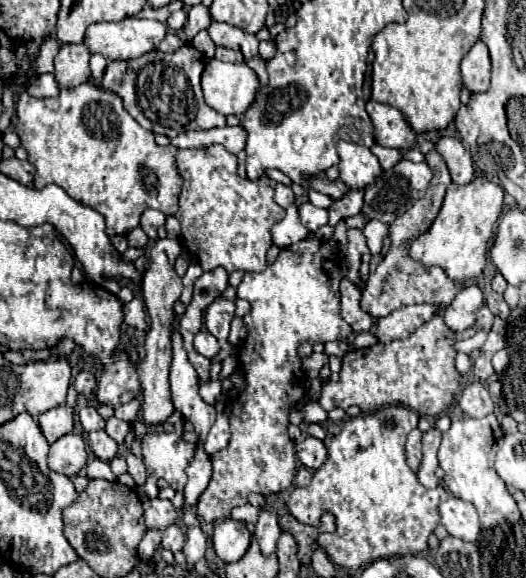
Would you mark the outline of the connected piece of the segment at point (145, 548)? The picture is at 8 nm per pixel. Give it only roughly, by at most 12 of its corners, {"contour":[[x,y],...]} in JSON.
{"contour":[[147,530],[139,548],[141,560],[151,560],[161,544],[161,530]]}

